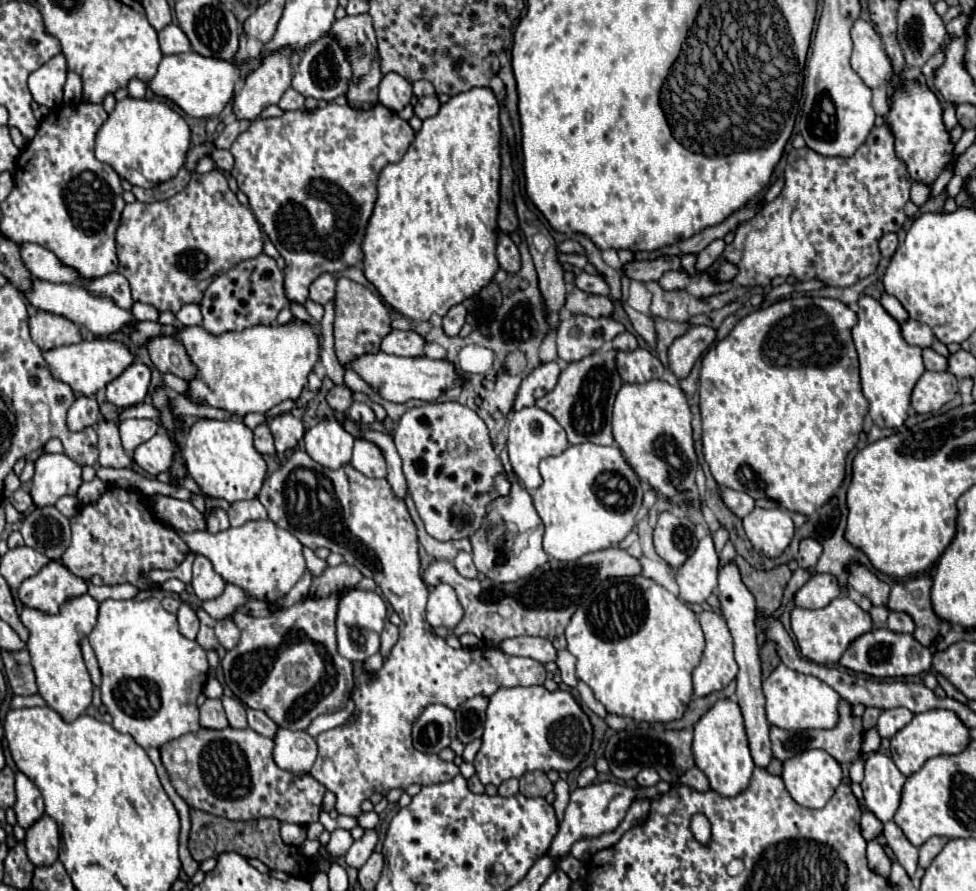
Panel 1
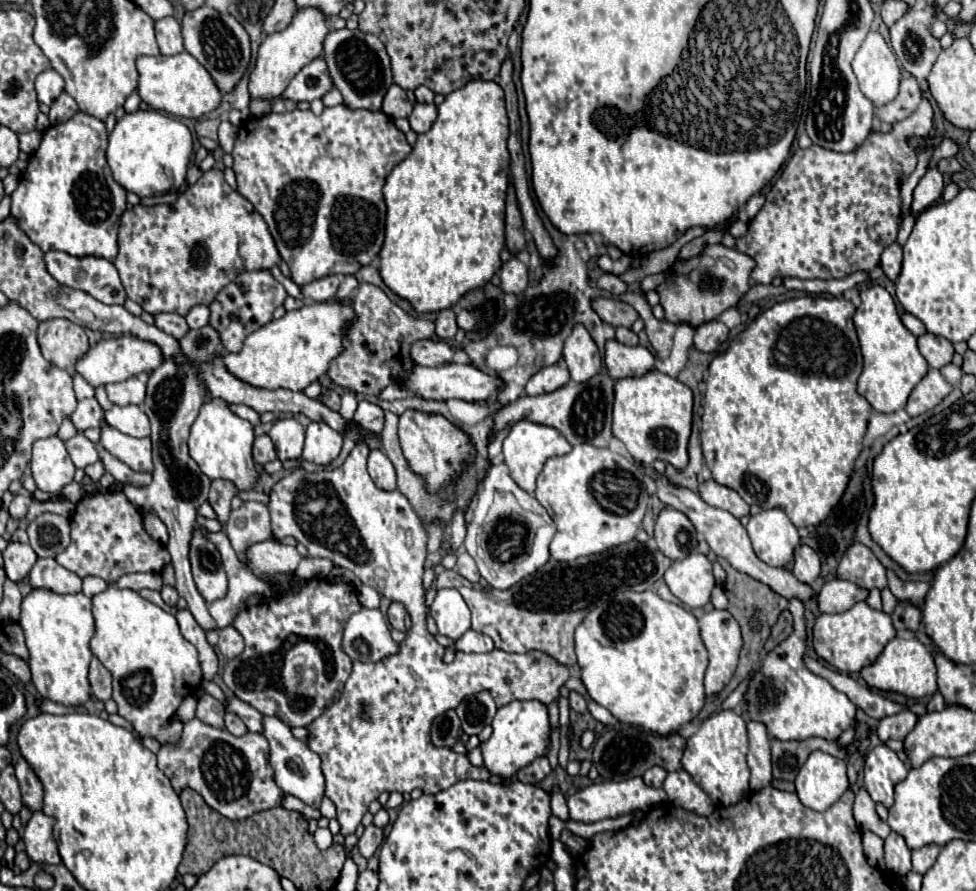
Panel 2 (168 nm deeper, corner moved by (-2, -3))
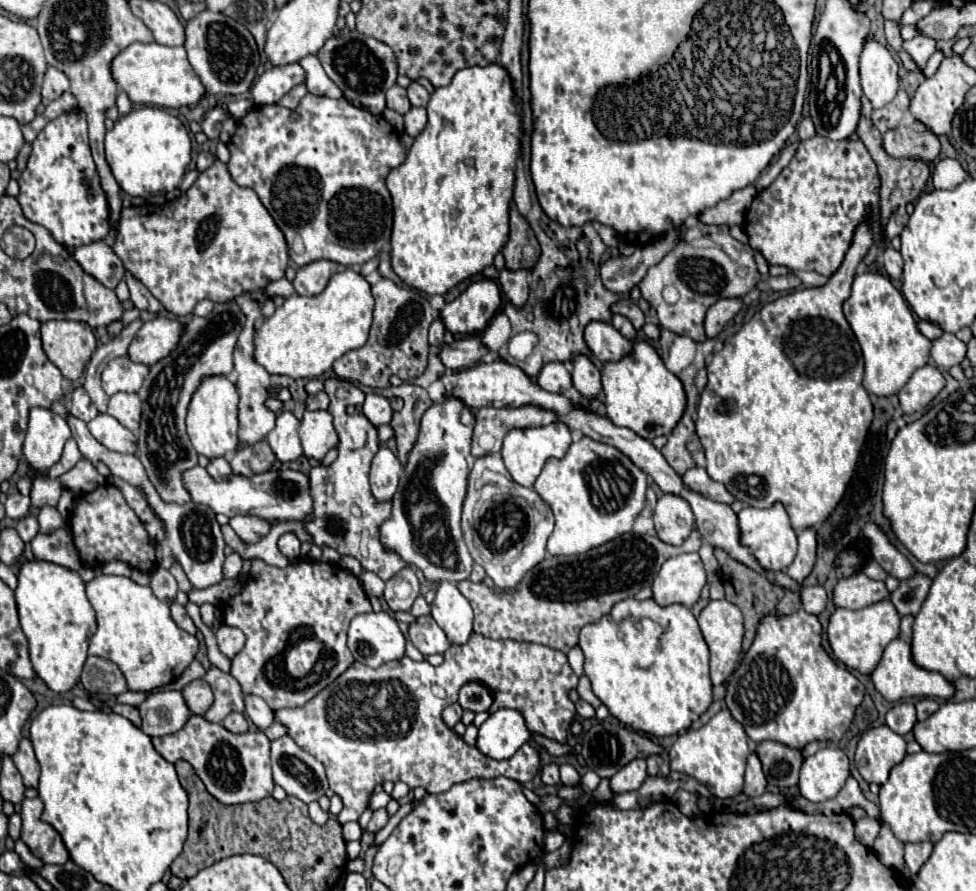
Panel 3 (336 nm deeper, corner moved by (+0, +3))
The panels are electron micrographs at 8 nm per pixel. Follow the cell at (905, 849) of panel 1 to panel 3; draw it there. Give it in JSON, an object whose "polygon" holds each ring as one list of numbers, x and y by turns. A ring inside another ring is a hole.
{"polygon":[[882,825,872,851,876,853,876,857,890,869,902,869,904,867,904,843,900,843,896,839,896,835,890,831,888,825]]}

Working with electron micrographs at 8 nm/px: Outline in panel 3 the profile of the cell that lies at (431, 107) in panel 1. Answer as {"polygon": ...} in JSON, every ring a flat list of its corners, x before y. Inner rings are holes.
{"polygon":[[412,107,406,115,404,115,404,131,410,137,416,137,422,133,422,129,426,127,426,111,422,107]]}

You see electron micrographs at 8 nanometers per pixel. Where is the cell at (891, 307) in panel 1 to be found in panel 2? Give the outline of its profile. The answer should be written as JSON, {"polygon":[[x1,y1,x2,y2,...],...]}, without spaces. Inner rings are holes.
{"polygon":[[902,313,902,315,900,315,900,319,902,319,904,327,906,327,910,333,914,333,916,337,918,337,920,333,926,333,926,329,924,329,924,323,922,323,920,319,916,319,914,315,910,315,910,313]]}

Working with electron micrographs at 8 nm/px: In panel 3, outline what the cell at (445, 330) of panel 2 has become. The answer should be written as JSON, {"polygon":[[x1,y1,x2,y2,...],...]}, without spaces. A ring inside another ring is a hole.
{"polygon":[[434,321,432,325,430,325,430,335,428,335,428,341,430,341,430,345,442,345,442,341,444,341,444,325,442,325,442,321]]}

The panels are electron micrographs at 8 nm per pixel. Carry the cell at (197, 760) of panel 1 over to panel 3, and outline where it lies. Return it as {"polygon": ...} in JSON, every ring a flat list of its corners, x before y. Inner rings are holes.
{"polygon":[[192,715,180,731,164,737,154,737,152,741,156,751,166,761,188,761,194,767,196,775,204,781,208,793,220,803,238,805,248,801,262,801,264,797,272,795,274,781,270,771,270,741,262,731,236,735,218,723,202,719,202,715]]}

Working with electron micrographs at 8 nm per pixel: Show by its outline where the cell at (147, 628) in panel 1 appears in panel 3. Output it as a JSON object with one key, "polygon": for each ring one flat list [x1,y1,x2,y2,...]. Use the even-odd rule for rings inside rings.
{"polygon":[[98,575,86,583,86,595,88,595,88,601,92,603,92,607,96,611,96,619,98,619,98,631,90,639,88,653,110,659,112,663,116,663,128,681,128,689,150,691,154,687,168,685,192,663,192,659,198,651,198,639,190,633,182,631,172,621,168,603,162,603,160,599,156,599,156,595,150,591,150,587,142,587,128,577]]}

